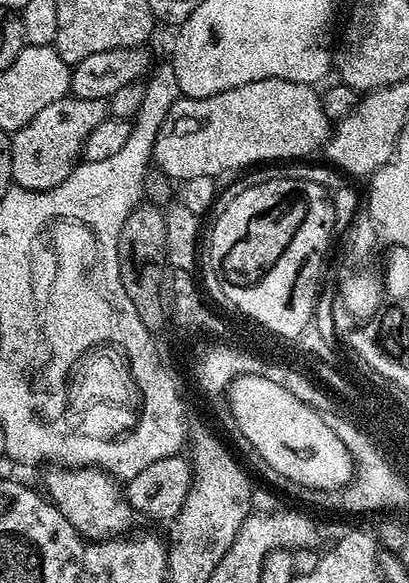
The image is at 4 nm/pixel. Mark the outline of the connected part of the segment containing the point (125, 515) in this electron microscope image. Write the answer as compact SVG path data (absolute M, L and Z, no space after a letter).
M52 465L44 475L44 487L47 498L78 529L80 535L88 539L115 539L123 537L133 530L134 512L124 497L121 484L116 476L101 471L99 467L61 467Z

